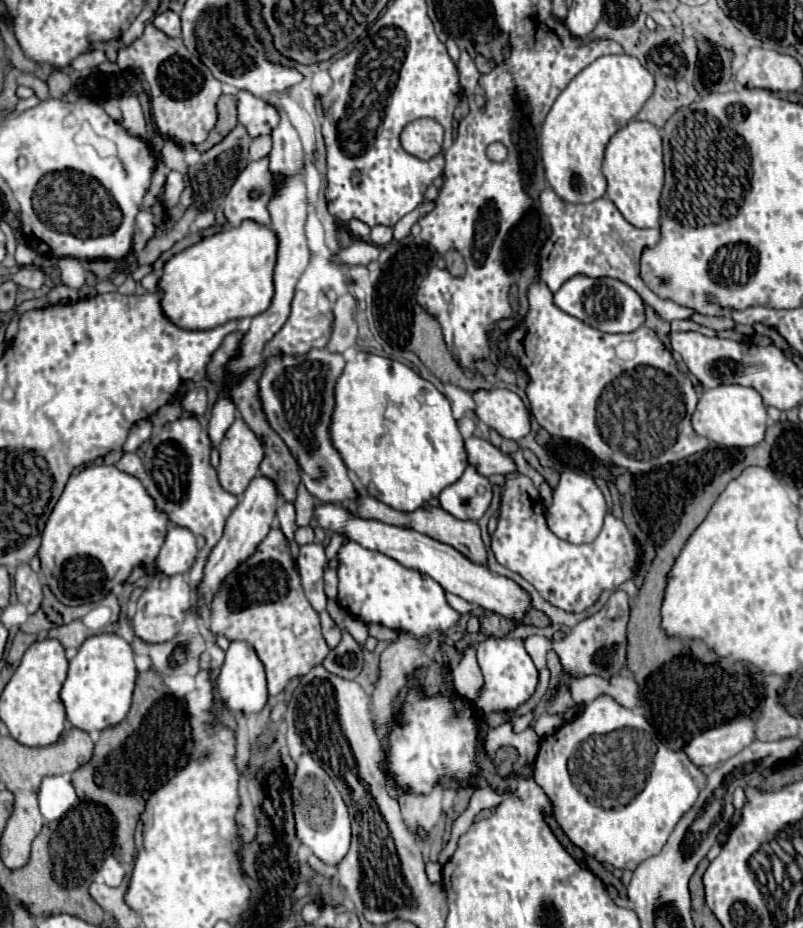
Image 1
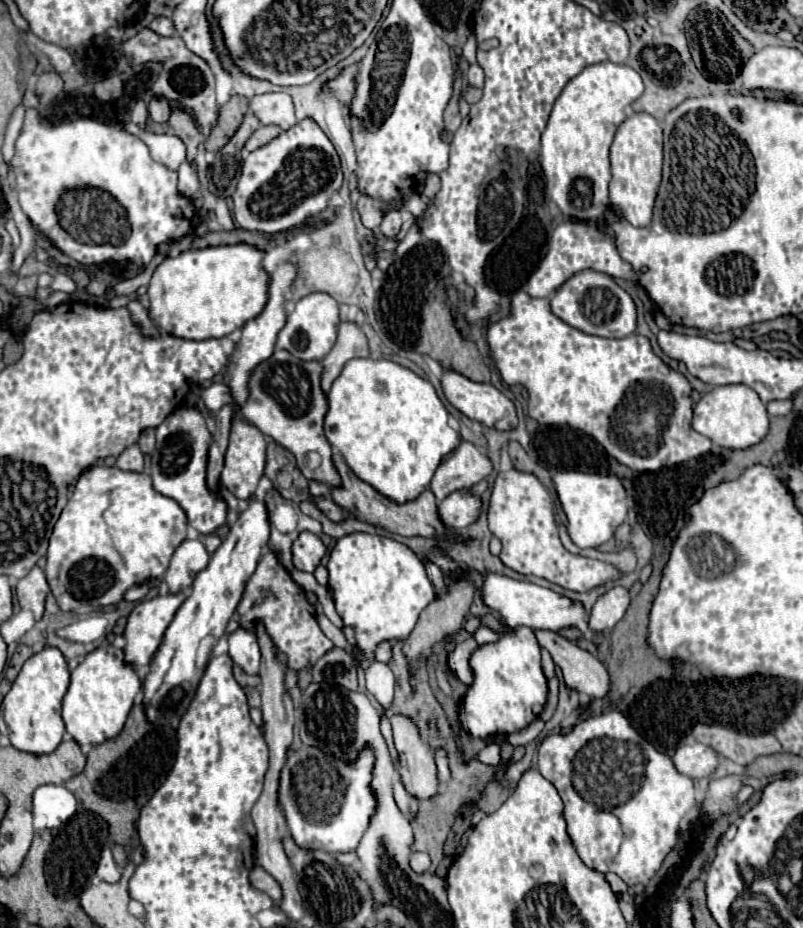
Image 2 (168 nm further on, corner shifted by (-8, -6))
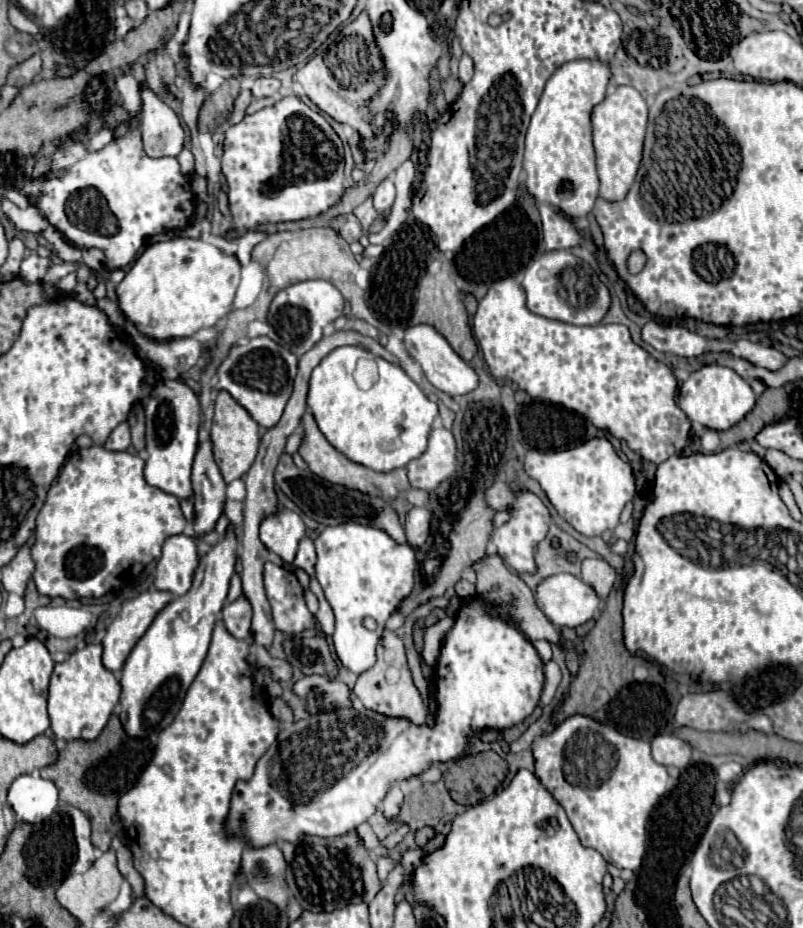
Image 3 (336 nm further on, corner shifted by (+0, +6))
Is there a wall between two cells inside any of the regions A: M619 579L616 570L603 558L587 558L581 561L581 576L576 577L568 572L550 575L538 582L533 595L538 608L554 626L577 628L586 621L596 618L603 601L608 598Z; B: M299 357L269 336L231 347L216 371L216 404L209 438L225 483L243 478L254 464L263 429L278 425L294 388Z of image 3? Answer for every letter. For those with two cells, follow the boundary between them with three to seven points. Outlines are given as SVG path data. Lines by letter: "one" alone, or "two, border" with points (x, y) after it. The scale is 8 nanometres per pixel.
A: two, border (580, 576), (592, 589), (602, 601)
B: two, border (217, 392), (226, 391), (262, 429)

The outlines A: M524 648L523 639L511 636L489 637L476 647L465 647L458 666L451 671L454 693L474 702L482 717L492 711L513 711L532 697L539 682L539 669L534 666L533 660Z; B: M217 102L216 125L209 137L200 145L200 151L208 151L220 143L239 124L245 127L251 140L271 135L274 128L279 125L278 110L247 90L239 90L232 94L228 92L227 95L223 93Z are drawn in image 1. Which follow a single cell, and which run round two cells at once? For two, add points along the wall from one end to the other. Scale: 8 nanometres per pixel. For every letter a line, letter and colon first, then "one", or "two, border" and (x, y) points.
A: two, border (475, 647), (476, 662), (484, 681), (479, 694), (472, 701)
B: two, border (236, 93), (236, 117), (239, 123)

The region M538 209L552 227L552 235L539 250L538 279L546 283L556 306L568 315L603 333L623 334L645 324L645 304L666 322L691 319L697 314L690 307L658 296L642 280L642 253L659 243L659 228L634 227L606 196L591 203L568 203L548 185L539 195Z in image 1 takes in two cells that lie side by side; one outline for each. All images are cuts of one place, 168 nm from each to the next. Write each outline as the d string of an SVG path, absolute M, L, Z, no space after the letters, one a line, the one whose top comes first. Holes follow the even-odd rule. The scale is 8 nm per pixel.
M546 186L539 195L540 214L546 216L552 227L552 235L547 238L542 250L539 250L539 277L546 283L552 293L557 291L572 277L585 275L592 279L611 277L632 287L644 304L649 305L655 313L666 322L691 319L697 311L683 307L658 296L650 289L641 276L641 258L646 248L659 243L659 228L640 229L634 227L622 217L618 208L608 197L602 196L591 203L568 203L555 194L554 189Z
M576 275L568 279L557 293L553 294L553 297L554 303L562 311L603 333L632 333L642 327L646 321L645 304L642 297L626 283L611 277L592 279L585 275Z

